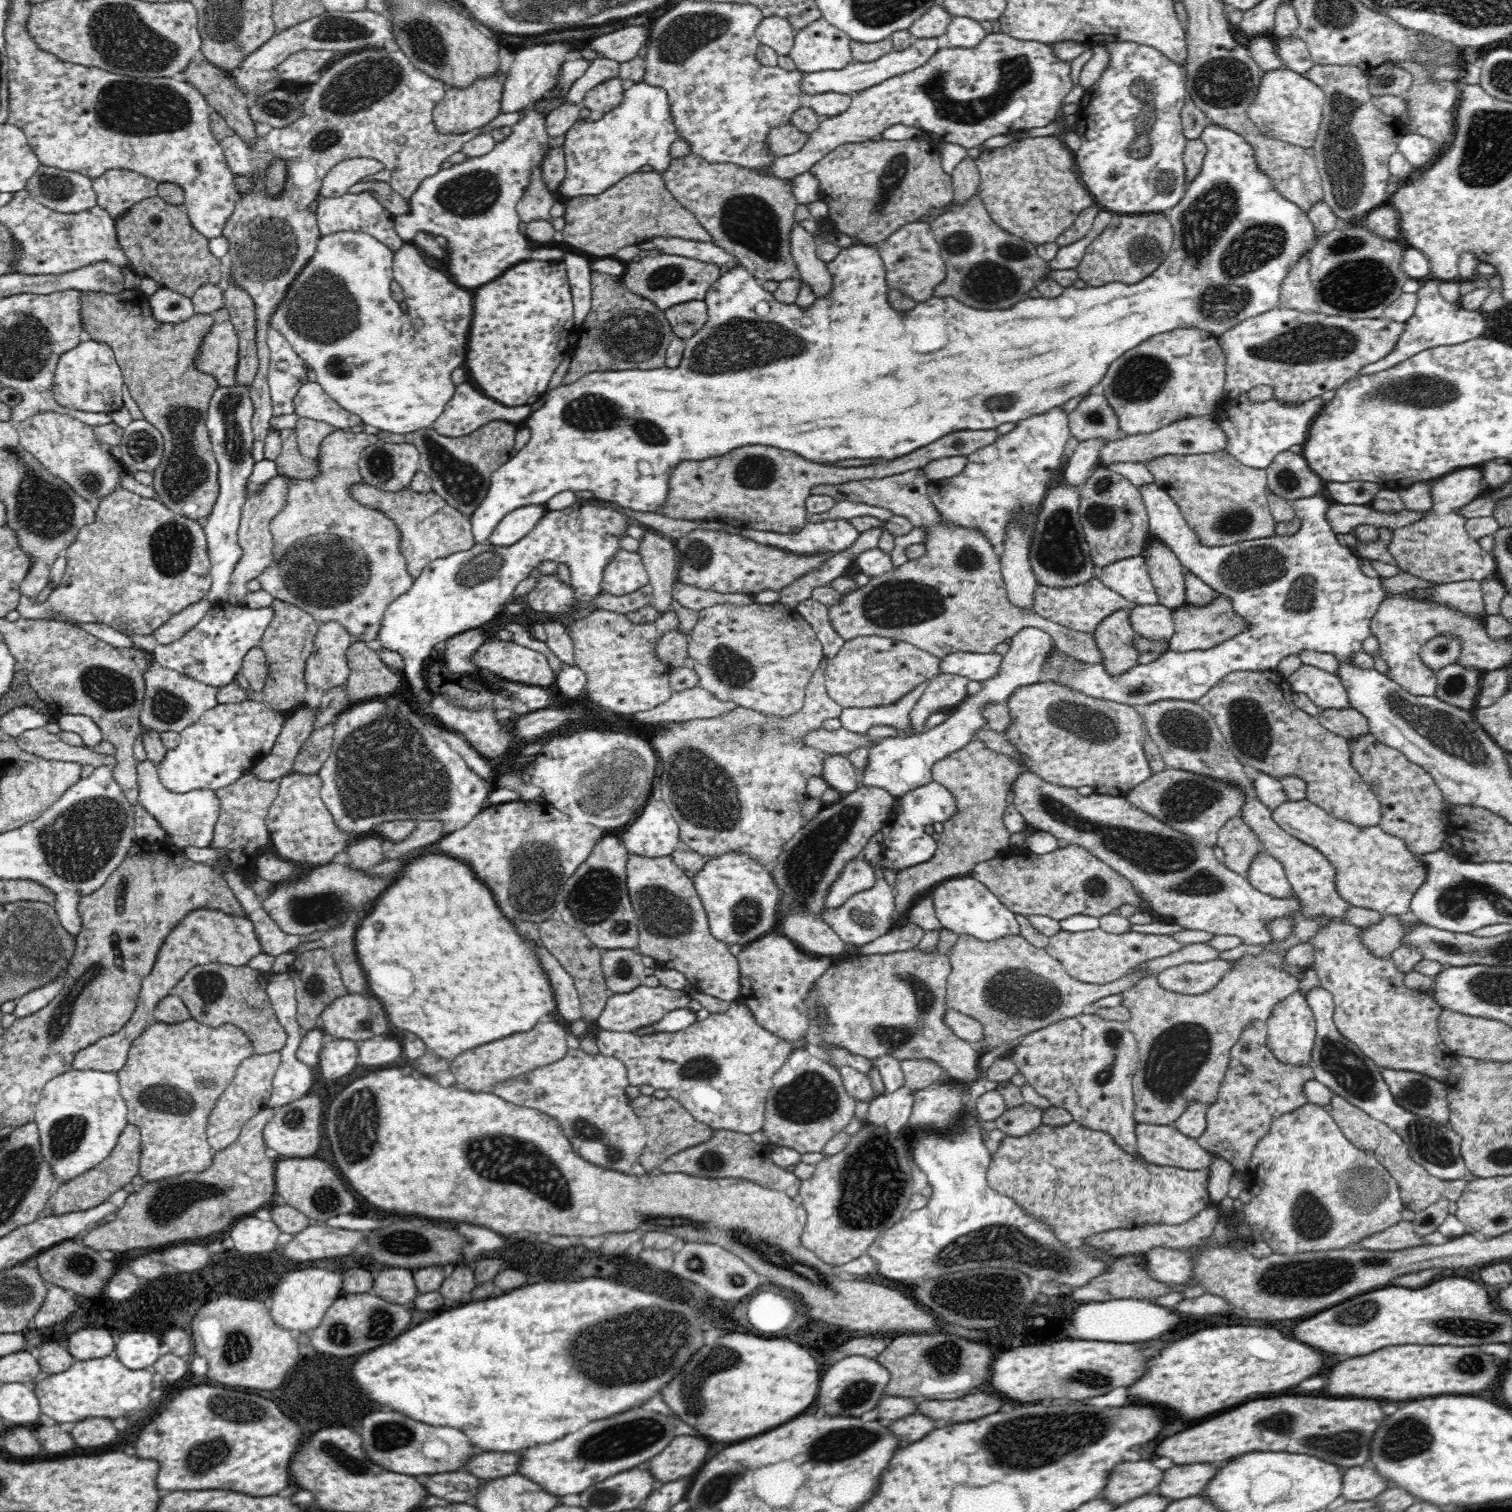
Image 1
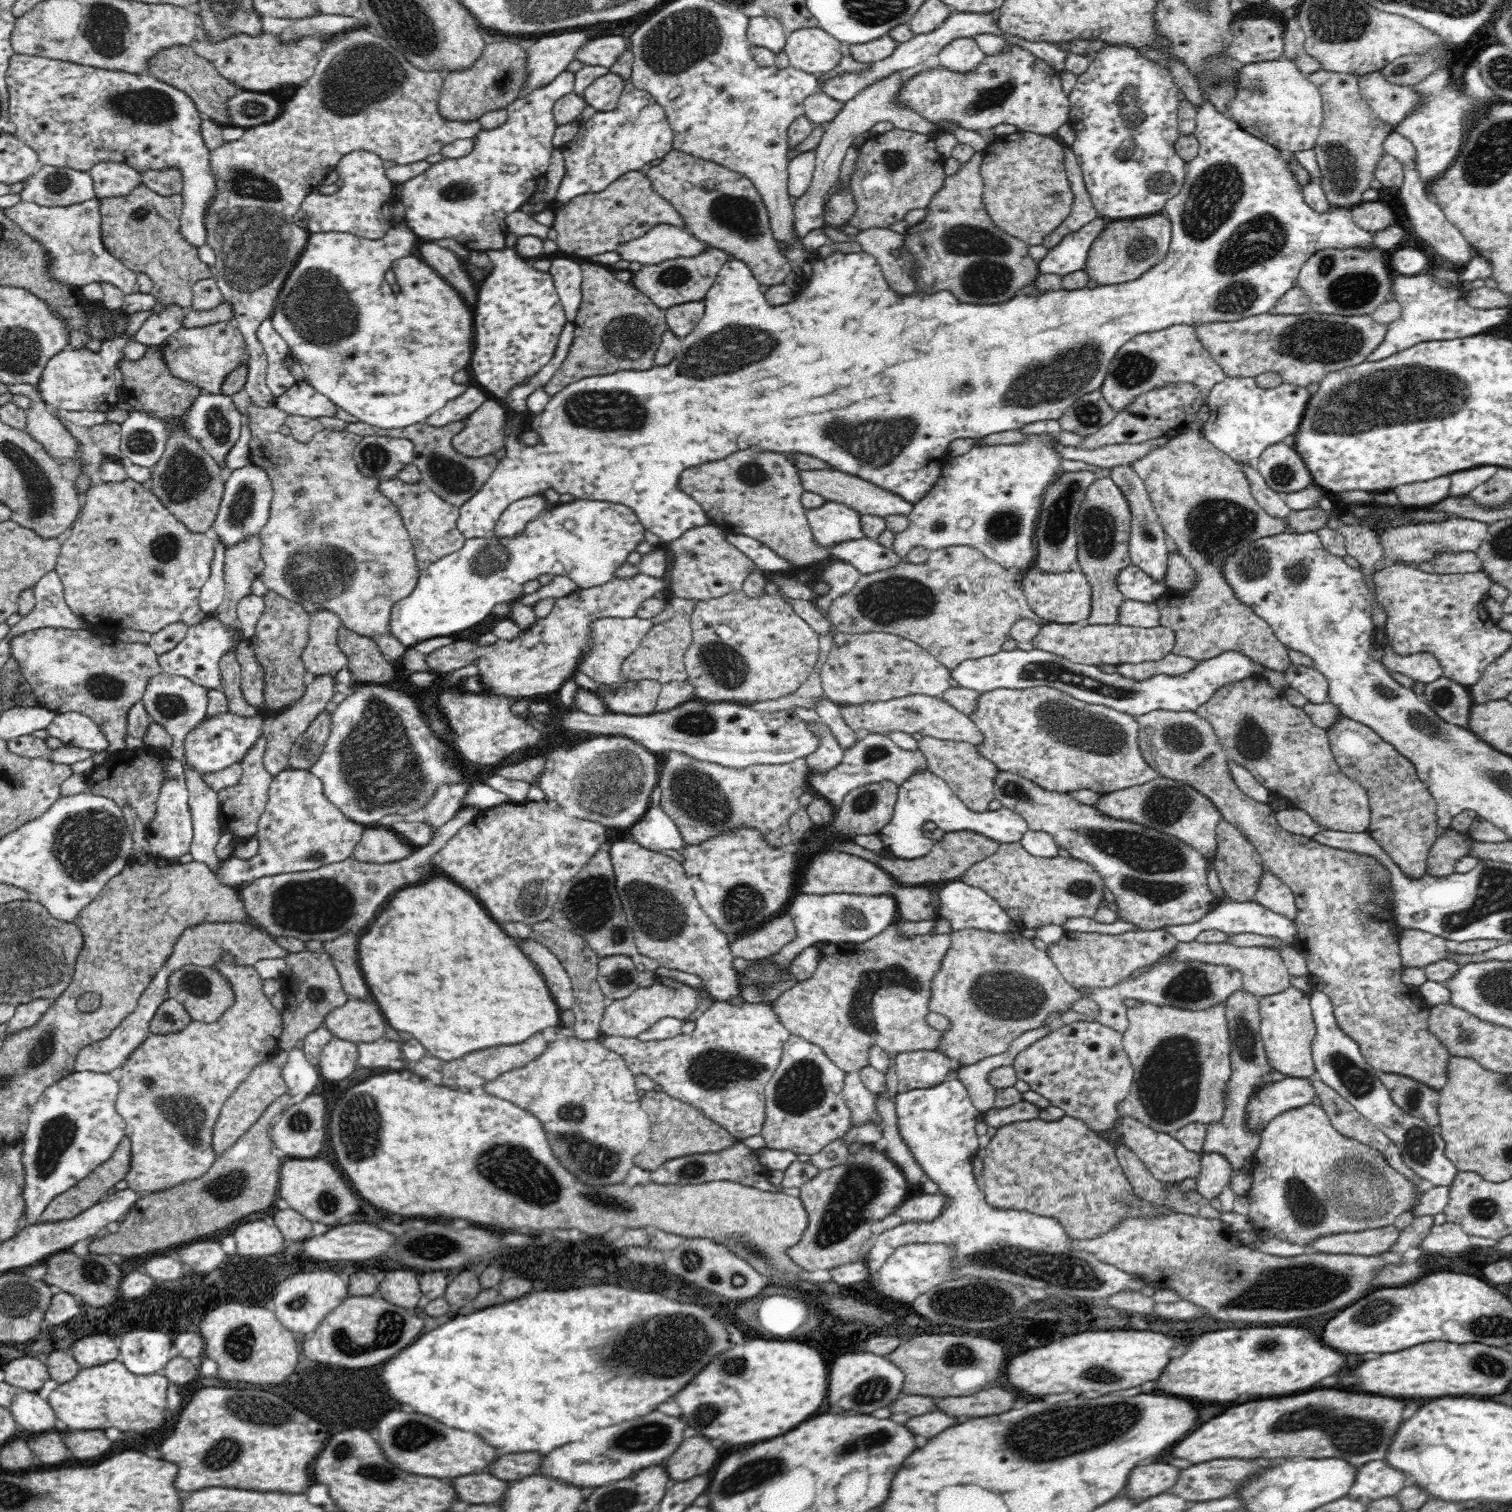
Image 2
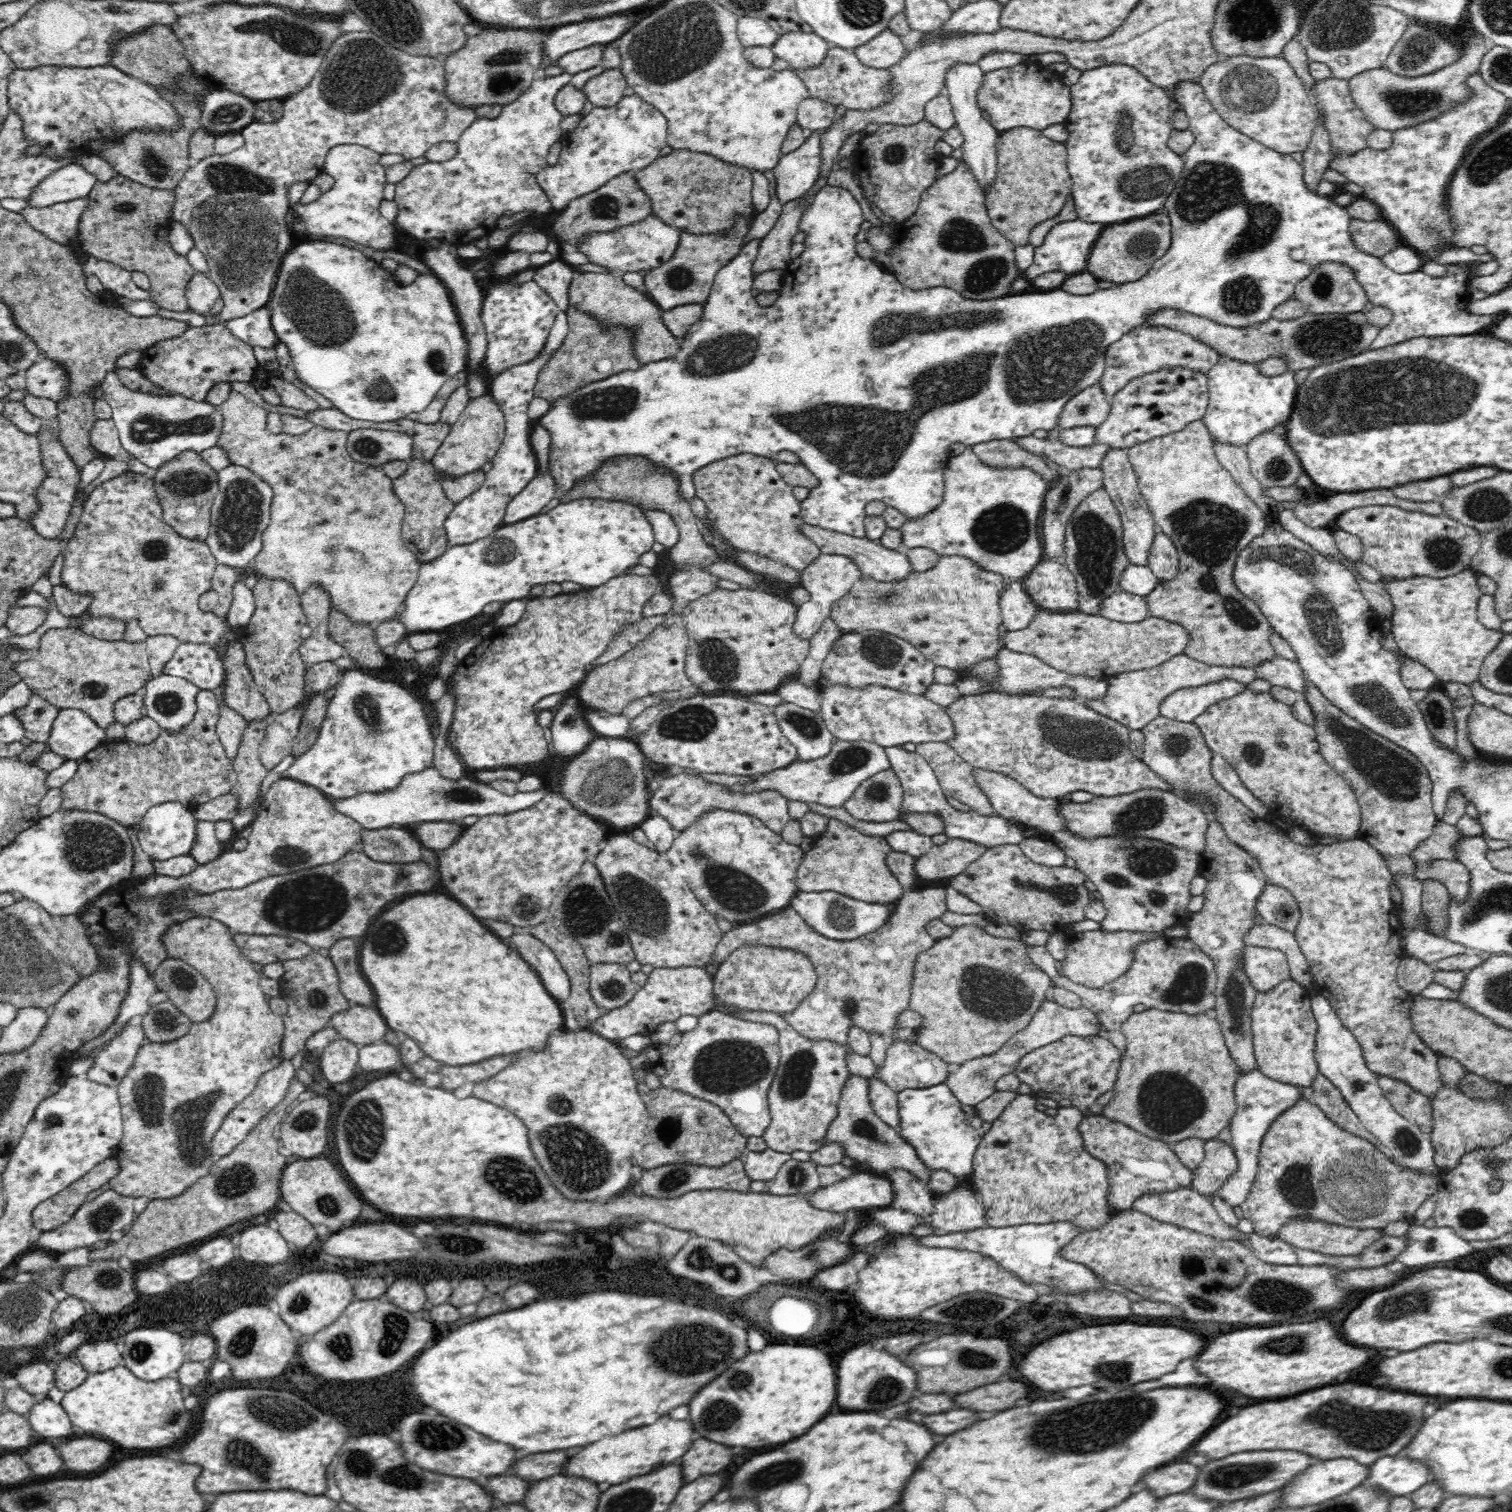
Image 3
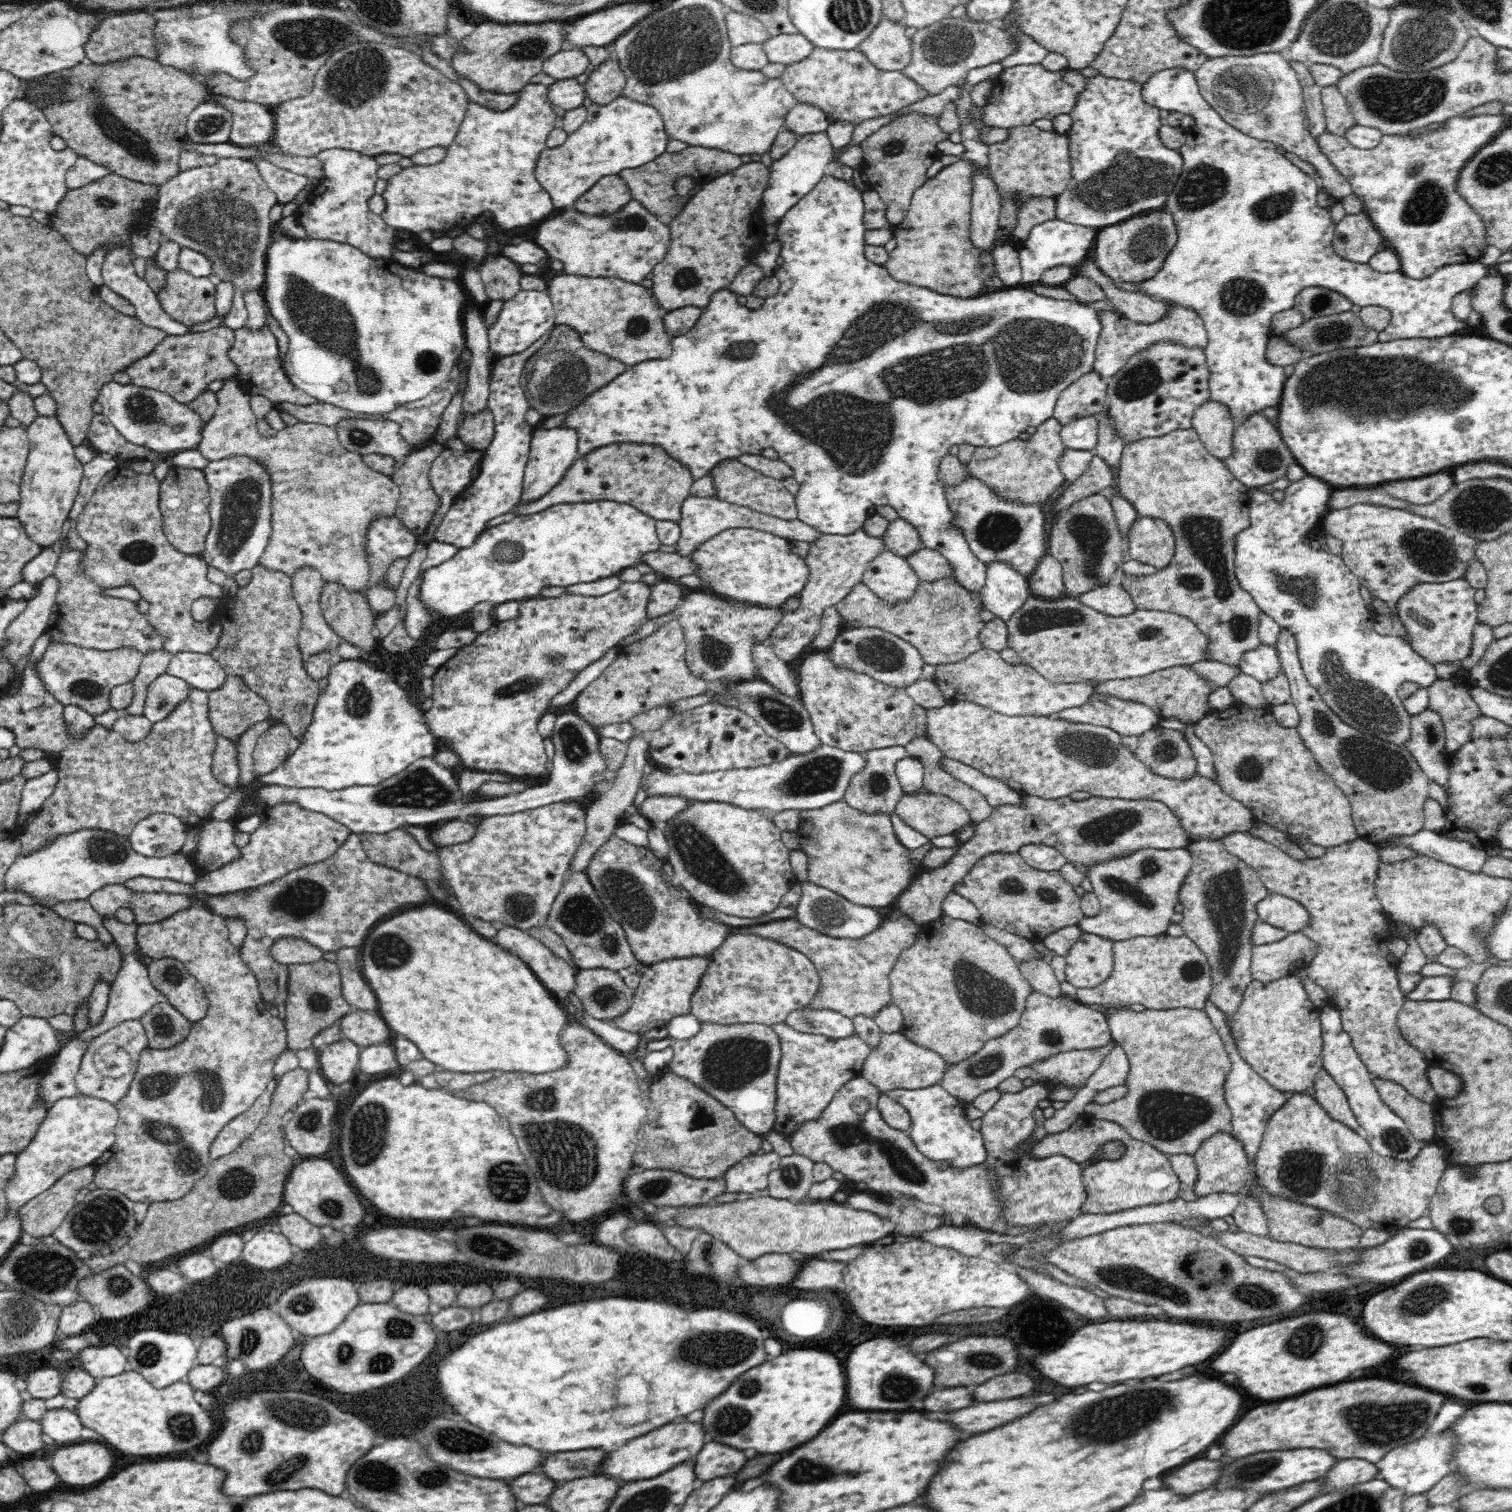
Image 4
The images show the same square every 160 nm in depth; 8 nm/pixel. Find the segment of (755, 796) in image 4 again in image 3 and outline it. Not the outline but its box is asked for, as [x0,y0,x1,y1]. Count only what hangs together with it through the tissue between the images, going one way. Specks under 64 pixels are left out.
[742,740,892,808]

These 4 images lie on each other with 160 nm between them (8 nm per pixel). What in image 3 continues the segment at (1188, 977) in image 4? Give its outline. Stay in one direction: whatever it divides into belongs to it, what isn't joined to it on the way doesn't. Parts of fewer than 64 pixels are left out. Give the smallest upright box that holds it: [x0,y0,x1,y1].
[1028,938,1219,1054]

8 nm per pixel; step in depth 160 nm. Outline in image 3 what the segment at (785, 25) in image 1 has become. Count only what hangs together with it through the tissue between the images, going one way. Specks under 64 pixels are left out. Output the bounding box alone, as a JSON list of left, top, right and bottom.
[737,17,780,48]

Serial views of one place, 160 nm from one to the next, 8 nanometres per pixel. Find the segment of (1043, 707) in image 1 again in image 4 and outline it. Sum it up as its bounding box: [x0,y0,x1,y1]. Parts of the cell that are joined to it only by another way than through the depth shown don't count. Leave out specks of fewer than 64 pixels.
[927,701,1256,841]

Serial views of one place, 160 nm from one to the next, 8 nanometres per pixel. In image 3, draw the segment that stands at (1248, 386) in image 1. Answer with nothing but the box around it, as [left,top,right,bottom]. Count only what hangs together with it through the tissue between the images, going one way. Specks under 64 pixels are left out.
[1148,309,1378,374]

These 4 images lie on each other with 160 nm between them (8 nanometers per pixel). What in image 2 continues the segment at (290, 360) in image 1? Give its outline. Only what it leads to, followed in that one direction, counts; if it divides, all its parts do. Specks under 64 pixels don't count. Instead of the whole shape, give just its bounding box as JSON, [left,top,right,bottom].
[257,318,300,402]

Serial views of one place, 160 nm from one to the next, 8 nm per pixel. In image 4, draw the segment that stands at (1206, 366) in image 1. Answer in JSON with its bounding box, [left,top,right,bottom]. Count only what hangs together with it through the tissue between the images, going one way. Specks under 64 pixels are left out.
[1094,304,1208,380]

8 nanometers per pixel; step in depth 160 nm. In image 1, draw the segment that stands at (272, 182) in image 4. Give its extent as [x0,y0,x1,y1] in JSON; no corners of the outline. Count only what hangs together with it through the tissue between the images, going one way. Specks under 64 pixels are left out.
[315,191,412,253]

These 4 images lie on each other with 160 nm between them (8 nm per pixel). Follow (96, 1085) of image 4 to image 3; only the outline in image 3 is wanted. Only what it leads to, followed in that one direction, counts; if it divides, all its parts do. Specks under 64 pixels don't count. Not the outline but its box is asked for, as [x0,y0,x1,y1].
[86,1026,147,1086]

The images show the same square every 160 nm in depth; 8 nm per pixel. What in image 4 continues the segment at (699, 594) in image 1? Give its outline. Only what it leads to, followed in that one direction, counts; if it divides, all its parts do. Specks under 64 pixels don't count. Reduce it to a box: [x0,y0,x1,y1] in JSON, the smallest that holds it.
[574,619,710,728]

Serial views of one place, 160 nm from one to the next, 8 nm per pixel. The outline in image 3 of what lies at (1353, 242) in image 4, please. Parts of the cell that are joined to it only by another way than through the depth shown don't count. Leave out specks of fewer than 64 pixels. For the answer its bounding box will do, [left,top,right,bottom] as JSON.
[1349,219,1399,256]

